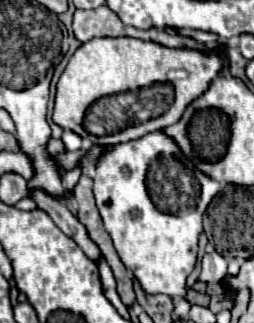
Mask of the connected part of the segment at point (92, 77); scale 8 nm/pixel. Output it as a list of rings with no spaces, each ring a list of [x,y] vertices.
[[[126,36],[92,38],[90,42],[82,44],[68,60],[66,70],[62,72],[56,86],[56,106],[52,118],[58,126],[74,130],[80,136],[86,136],[86,130],[82,128],[82,118],[88,106],[98,98],[128,90],[140,90],[144,86],[152,86],[154,82],[170,82],[176,88],[176,110],[170,112],[168,120],[166,118],[154,120],[154,130],[158,130],[178,122],[178,118],[182,118],[182,110],[186,110],[186,106],[194,102],[194,98],[202,96],[208,90],[210,82],[218,76],[224,64],[226,56],[222,50],[214,50],[214,54],[202,54],[202,50],[190,48],[174,50],[168,46],[158,46],[156,42]]]

